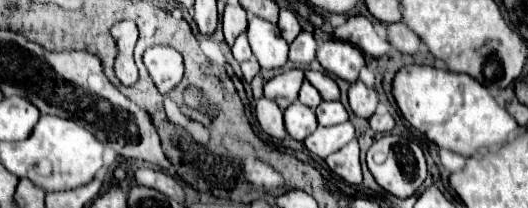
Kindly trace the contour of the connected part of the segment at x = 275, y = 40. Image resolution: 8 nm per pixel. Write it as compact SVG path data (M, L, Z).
M253 17L249 21L247 35L249 35L251 51L257 57L261 69L273 71L273 69L281 69L287 63L289 45L285 43L285 39L281 39L277 25L261 17Z

